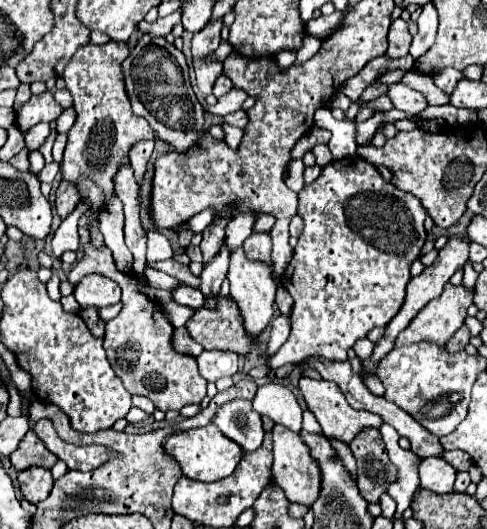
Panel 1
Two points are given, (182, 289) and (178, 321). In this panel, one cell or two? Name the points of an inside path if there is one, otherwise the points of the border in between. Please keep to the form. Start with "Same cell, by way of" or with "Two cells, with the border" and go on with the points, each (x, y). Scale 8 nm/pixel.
Two cells, with the border (172, 299), (177, 304), (188, 306), (189, 308), (198, 311)

